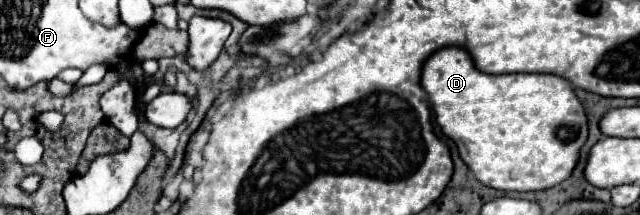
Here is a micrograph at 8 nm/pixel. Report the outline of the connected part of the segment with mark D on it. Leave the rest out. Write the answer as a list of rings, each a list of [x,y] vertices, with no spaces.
[[[446,46],[428,56],[420,82],[440,130],[458,146],[460,158],[484,186],[504,192],[546,190],[572,174],[580,148],[588,138],[588,126],[584,108],[564,78],[552,74],[484,74],[474,66],[468,50]]]

